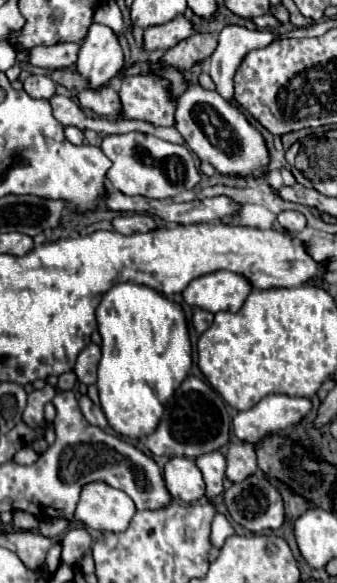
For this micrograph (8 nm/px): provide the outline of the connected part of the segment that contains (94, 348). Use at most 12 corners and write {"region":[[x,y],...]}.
{"region":[[89,344],[77,358],[73,372],[79,382],[97,382],[101,348]]}

